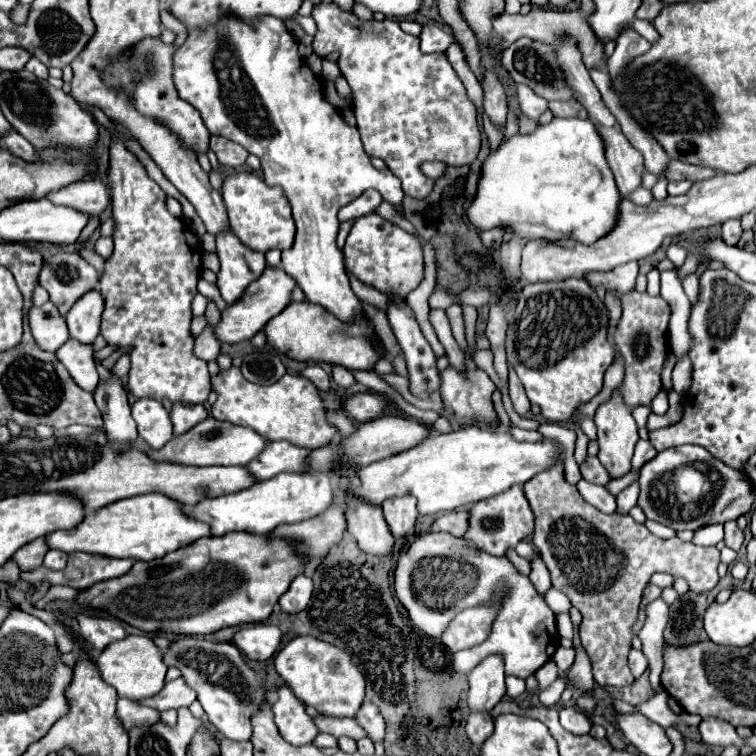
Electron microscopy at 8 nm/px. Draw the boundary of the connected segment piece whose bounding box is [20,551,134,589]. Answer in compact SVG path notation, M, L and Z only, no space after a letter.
M70 553L68 565L62 571L40 567L31 572L21 572L20 579L32 584L48 581L50 585L68 585L74 589L88 589L100 581L122 577L132 569L132 559L114 559L92 553Z

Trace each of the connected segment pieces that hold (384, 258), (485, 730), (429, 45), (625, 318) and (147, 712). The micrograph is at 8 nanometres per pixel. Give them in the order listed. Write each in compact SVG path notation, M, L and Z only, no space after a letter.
M376 213L356 219L346 245L344 245L346 267L366 285L380 289L386 295L406 297L424 279L424 255L416 235L406 233L394 223L378 217Z
M470 713L466 723L466 735L474 745L482 745L494 731L494 719L490 713Z
M428 23L422 29L420 41L422 41L420 47L422 47L424 53L444 53L450 47L452 37L442 27L438 27L434 23Z
M632 291L622 297L622 319L614 331L614 343L626 361L626 375L620 385L628 407L650 405L662 389L660 371L668 353L668 321L670 305L662 297Z
M118 699L116 715L118 715L124 731L130 731L136 725L154 725L156 721L160 721L160 713L156 709L138 705L128 699Z

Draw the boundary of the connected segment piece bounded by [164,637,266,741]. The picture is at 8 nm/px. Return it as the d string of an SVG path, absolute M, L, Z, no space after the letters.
M182 637L172 641L164 653L164 663L168 667L180 667L180 673L196 693L202 703L208 721L216 725L224 737L234 741L248 741L252 735L250 717L264 701L264 687L258 683L256 673L248 667L242 653L232 643L218 643L208 639Z

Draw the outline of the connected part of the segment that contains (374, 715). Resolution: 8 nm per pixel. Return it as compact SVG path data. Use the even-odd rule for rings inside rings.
M368 699L362 703L362 707L360 707L358 715L356 715L356 721L360 723L360 727L366 731L366 735L368 735L374 743L384 741L384 735L386 735L384 717L380 715L378 707L372 705Z

